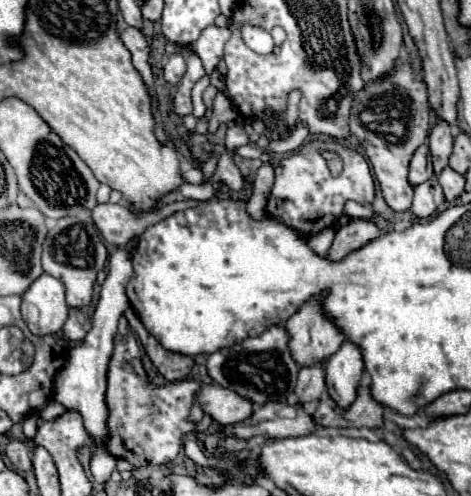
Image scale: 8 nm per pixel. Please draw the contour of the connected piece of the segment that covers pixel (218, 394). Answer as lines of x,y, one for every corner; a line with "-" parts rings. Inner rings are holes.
202,385
198,391
198,401
204,413
210,413
214,421
222,425
234,425
250,417
254,411
254,403
246,401
246,397
238,397
232,389
222,389
222,385

